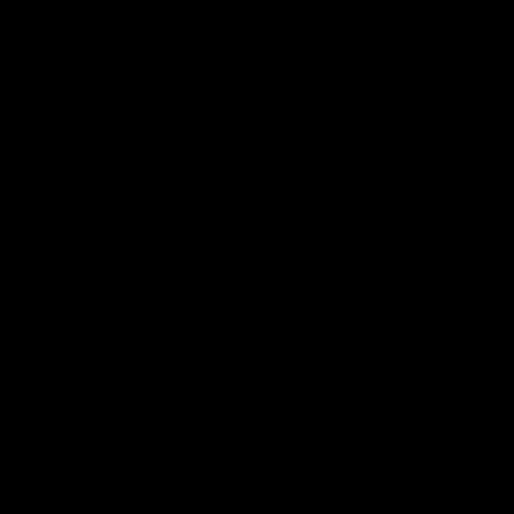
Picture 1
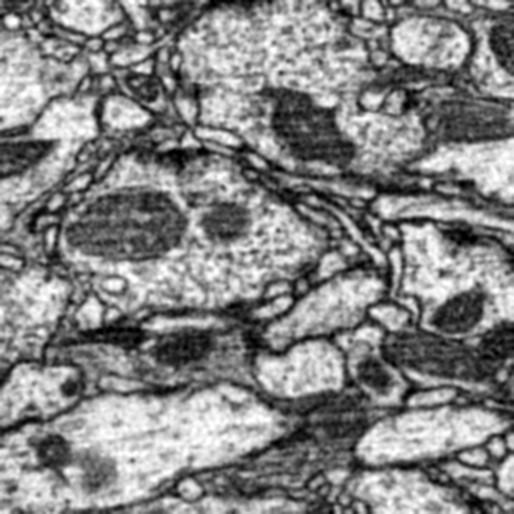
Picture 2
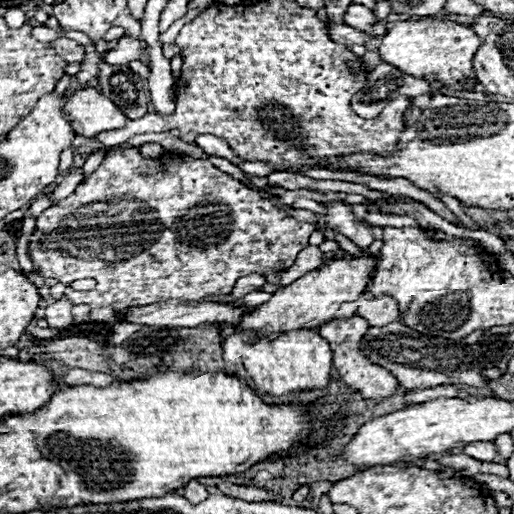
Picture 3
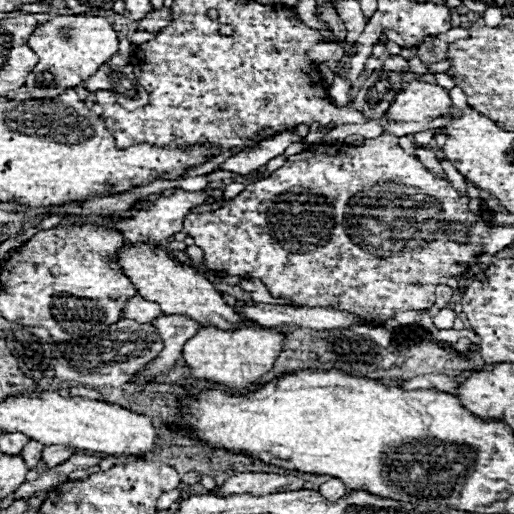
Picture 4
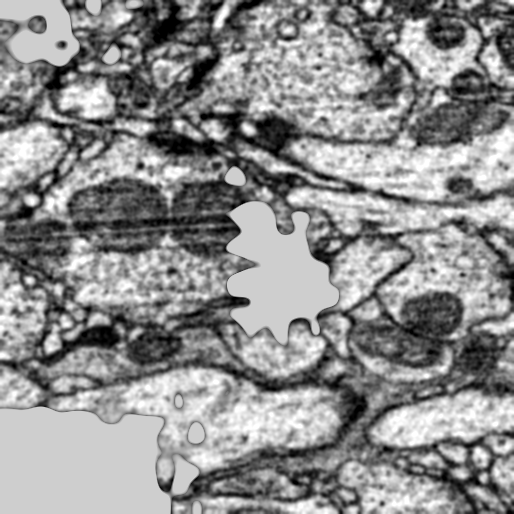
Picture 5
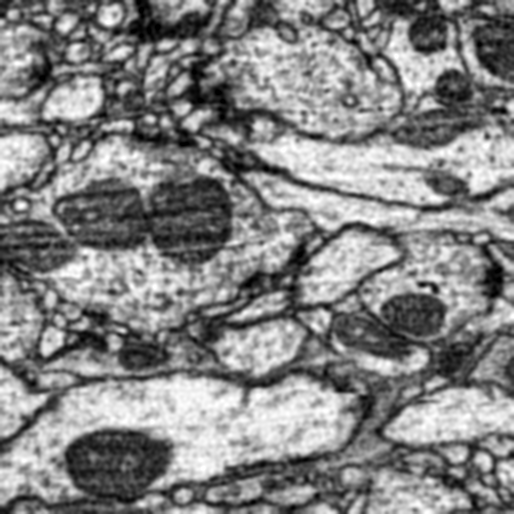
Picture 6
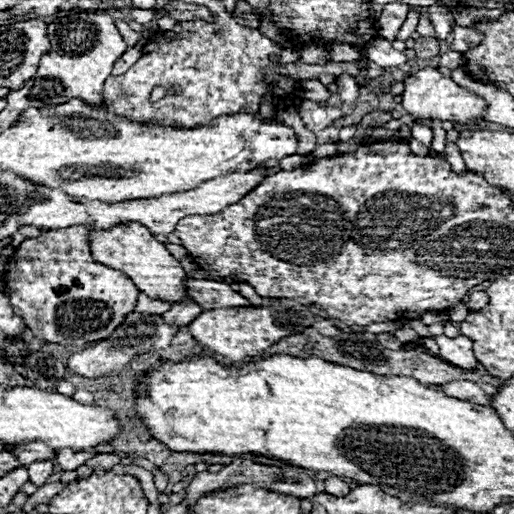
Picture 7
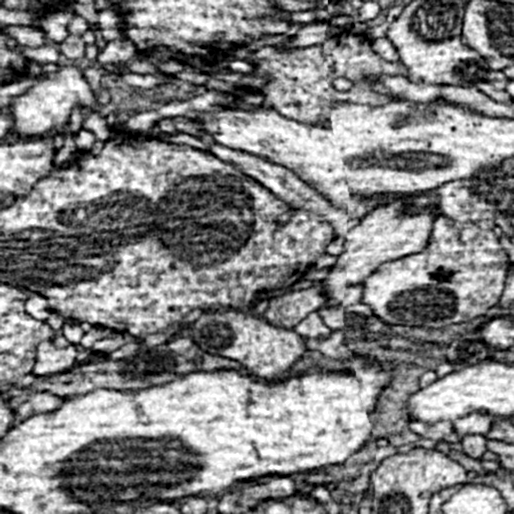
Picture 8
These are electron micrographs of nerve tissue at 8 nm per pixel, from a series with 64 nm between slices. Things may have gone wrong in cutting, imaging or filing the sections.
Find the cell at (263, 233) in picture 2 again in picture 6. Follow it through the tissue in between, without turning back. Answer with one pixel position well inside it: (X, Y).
(131, 234)

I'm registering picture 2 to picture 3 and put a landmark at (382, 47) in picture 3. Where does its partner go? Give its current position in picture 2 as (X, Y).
(387, 39)

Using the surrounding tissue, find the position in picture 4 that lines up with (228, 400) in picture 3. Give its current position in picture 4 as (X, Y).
(291, 401)

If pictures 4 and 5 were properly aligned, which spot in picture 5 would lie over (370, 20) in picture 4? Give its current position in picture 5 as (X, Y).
(143, 20)

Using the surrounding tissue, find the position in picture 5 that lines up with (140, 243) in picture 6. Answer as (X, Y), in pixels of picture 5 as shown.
(155, 239)

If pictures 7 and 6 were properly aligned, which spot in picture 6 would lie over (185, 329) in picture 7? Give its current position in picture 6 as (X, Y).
(308, 332)

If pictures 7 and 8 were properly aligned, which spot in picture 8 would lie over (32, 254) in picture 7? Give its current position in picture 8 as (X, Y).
(486, 246)

